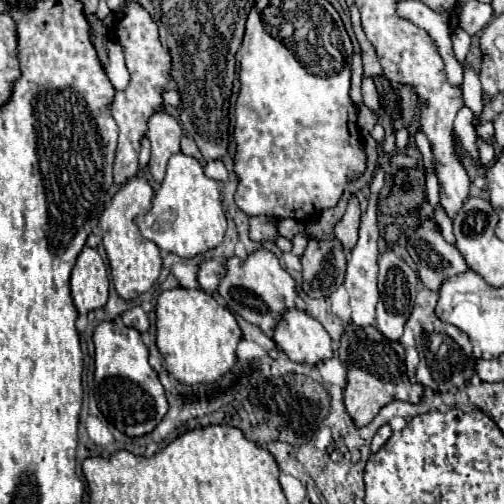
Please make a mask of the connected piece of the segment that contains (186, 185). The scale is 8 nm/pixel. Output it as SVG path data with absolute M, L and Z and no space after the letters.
M183 152L173 154L167 166L165 180L153 196L153 206L141 220L141 234L153 240L161 250L173 252L181 258L191 258L215 248L227 230L227 220L221 204L219 184L203 174L197 158Z

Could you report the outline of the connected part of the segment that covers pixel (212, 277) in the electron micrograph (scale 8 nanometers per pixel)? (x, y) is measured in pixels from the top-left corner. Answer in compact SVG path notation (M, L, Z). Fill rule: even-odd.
M203 260L197 270L197 282L203 290L217 290L217 284L223 276L225 268L217 260Z

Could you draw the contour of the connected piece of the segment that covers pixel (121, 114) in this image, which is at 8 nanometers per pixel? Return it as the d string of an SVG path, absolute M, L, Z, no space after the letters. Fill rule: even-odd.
M129 2L127 12L123 18L119 18L115 26L115 38L125 48L125 64L131 74L131 82L123 92L117 92L111 104L111 114L119 126L119 144L117 144L117 156L115 156L115 168L113 178L115 184L125 184L129 178L137 174L139 168L139 140L147 132L147 122L151 114L163 104L161 92L175 88L173 78L169 76L169 64L171 58L159 44L157 24L151 20L147 10L143 10L139 4Z

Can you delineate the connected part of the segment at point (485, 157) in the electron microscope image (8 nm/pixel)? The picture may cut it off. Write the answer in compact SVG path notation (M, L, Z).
M477 136L477 148L479 148L479 158L481 158L481 164L483 164L483 166L487 166L487 164L495 158L493 146L491 146L487 140L483 140L481 136Z

